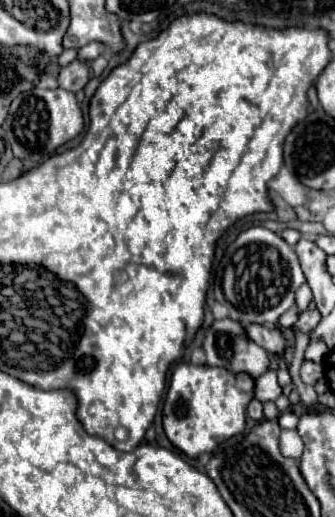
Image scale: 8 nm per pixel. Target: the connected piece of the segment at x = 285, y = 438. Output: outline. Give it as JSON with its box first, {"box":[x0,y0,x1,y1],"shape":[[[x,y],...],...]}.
{"box":[279,431,303,459],"shape":[[[281,431],[279,435],[279,449],[285,457],[299,459],[303,453],[303,441],[297,431]]]}

